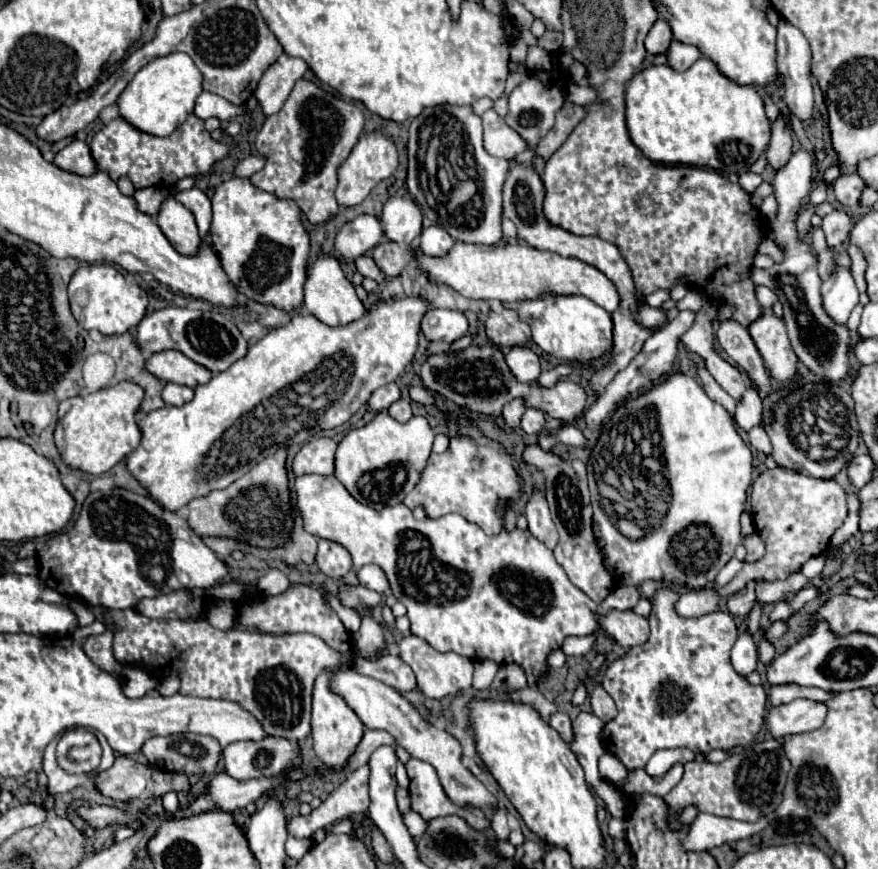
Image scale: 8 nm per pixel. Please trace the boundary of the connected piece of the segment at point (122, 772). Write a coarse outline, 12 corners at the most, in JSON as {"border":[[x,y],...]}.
{"border":[[118,755],[96,773],[102,795],[128,801],[190,793],[184,773]]}

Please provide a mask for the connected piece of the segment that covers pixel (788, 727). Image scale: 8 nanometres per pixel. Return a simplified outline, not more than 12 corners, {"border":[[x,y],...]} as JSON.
{"border":[[810,699],[772,707],[766,729],[780,739],[824,723],[826,707]]}

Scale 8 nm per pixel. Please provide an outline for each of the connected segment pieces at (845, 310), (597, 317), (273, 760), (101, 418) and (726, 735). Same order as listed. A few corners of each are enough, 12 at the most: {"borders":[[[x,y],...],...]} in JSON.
{"borders":[[[848,251],[834,255],[836,271],[822,283],[824,309],[846,323],[858,305]],[[582,295],[520,301],[534,343],[562,361],[612,349],[612,317]],[[284,737],[230,743],[222,757],[234,779],[284,771],[298,743]],[[132,381],[62,401],[64,463],[102,475],[140,445]],[[652,597],[650,639],[608,665],[602,745],[748,745],[767,696],[734,671],[730,613]]]}

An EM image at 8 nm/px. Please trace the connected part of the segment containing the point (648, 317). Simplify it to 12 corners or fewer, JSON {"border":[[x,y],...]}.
{"border":[[644,300],[636,321],[646,329],[668,325],[667,311]]}

